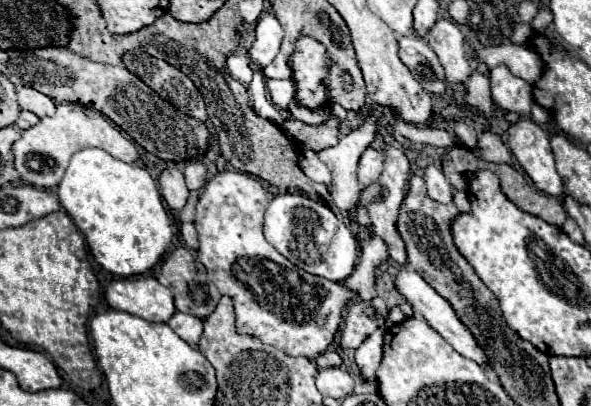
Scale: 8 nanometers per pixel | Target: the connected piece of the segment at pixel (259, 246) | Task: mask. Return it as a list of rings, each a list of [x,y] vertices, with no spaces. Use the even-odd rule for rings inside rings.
[[[225,170],[215,174],[205,188],[201,190],[197,202],[195,230],[199,236],[197,256],[207,270],[209,280],[219,288],[221,294],[233,298],[235,304],[235,324],[239,334],[255,336],[273,348],[279,348],[287,356],[305,356],[315,358],[327,350],[333,342],[335,332],[341,324],[343,306],[353,300],[353,294],[343,288],[339,282],[331,282],[313,274],[303,272],[295,264],[291,264],[283,254],[279,254],[263,236],[263,214],[267,210],[269,198],[259,180],[251,174]]]

